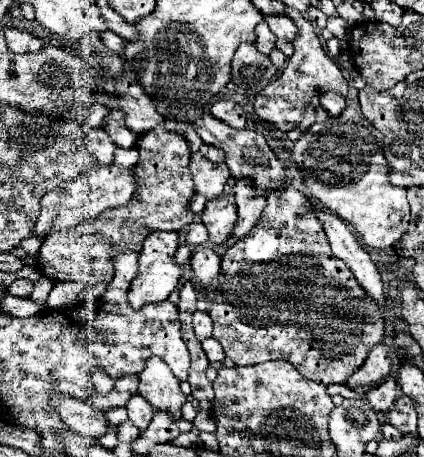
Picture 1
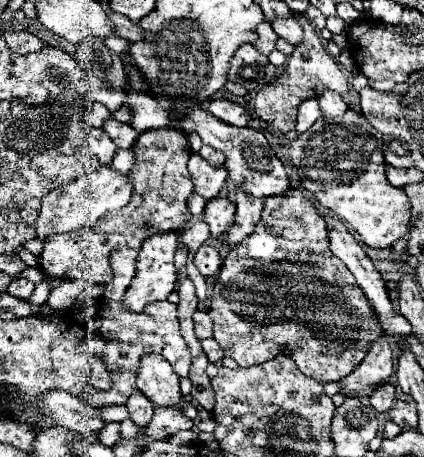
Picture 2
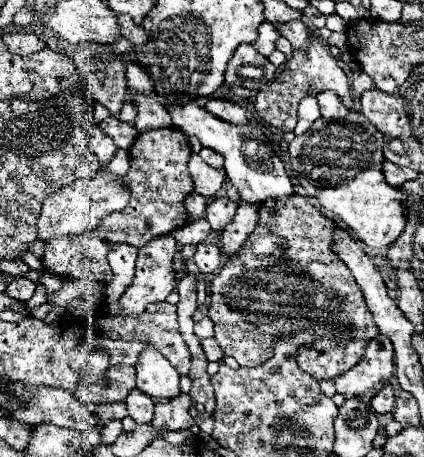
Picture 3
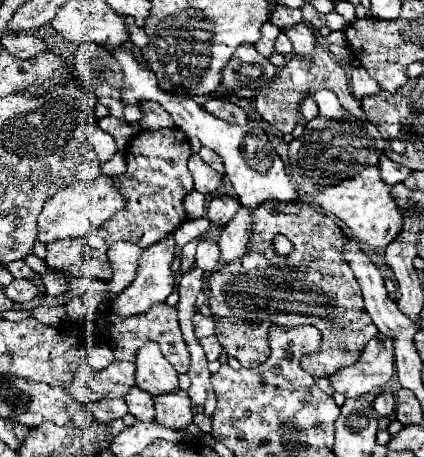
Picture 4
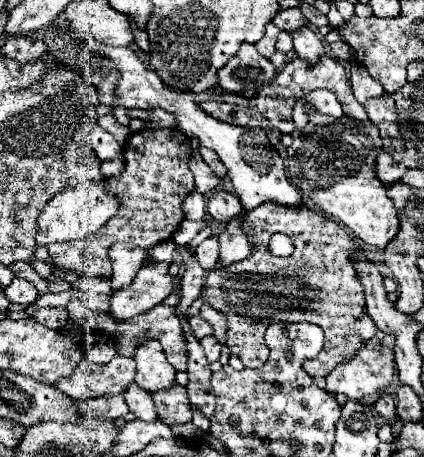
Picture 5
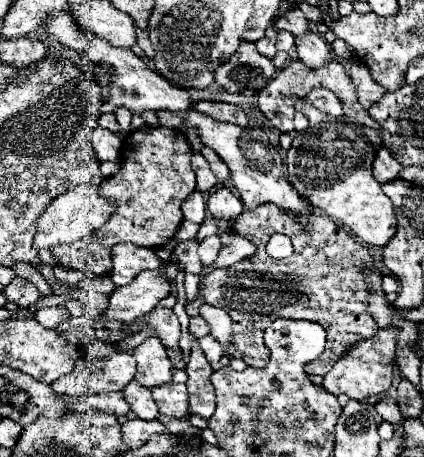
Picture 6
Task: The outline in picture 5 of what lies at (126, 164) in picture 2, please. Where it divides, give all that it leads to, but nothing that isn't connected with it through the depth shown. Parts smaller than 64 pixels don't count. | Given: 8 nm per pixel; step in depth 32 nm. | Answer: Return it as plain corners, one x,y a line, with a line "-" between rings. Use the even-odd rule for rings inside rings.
119,153
114,159
102,162
100,171
104,178
110,178
120,174
124,170
124,157

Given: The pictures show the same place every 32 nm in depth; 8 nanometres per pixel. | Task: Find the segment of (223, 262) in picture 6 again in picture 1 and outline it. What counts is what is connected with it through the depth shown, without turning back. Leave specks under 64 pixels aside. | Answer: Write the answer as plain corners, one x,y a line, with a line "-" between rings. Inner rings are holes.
236,180
234,202
238,206
238,220
236,220
230,242
244,238
254,228
254,224
258,222
264,206
266,206
266,196
256,196
256,192
252,192
252,188
248,188
248,180
246,182

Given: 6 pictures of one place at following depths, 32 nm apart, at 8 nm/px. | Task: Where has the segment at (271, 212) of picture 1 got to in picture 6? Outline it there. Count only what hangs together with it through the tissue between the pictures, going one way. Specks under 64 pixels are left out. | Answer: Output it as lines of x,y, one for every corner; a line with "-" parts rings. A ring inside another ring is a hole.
262,204
254,210
244,210
234,220
236,232
252,240
258,256
244,258
232,268
212,270
202,280
204,300
232,316
232,344
242,354
242,360
252,368
268,364
268,348
264,344
264,330
276,318
306,318
328,328
326,356
306,364
306,374
324,376
332,370
336,360
364,338
378,332
376,320
368,314
368,290
360,284
360,264
372,264
370,252
360,246
342,226
328,216
297,216
281,211
276,204
-
272,234
286,234
292,238
294,256
282,260
260,260

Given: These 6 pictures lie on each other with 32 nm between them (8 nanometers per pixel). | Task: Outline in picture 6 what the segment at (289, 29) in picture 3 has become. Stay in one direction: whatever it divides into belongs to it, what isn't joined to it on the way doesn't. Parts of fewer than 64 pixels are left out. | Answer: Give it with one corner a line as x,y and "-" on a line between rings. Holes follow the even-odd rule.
308,32
308,36
296,36
294,44
298,50
298,58
310,68
320,68
334,58
328,44
316,32

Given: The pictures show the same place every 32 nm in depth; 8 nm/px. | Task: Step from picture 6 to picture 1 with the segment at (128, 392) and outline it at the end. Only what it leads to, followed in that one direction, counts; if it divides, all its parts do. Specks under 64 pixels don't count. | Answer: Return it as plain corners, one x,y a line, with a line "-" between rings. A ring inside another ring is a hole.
140,394
132,396
132,400
126,404
126,410
128,410
130,422
132,422
138,430
148,428
150,420
152,420
152,416
154,416
154,408
152,408
150,404
146,404
146,400
144,400

